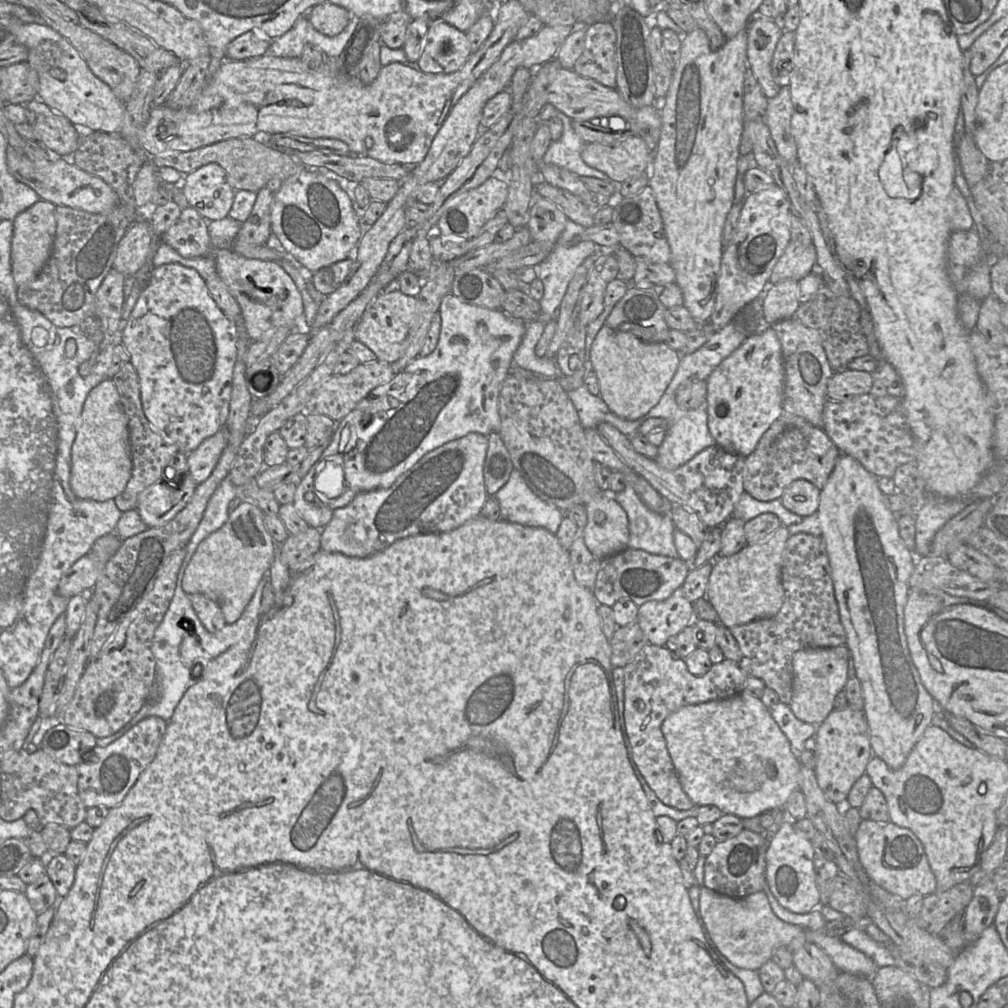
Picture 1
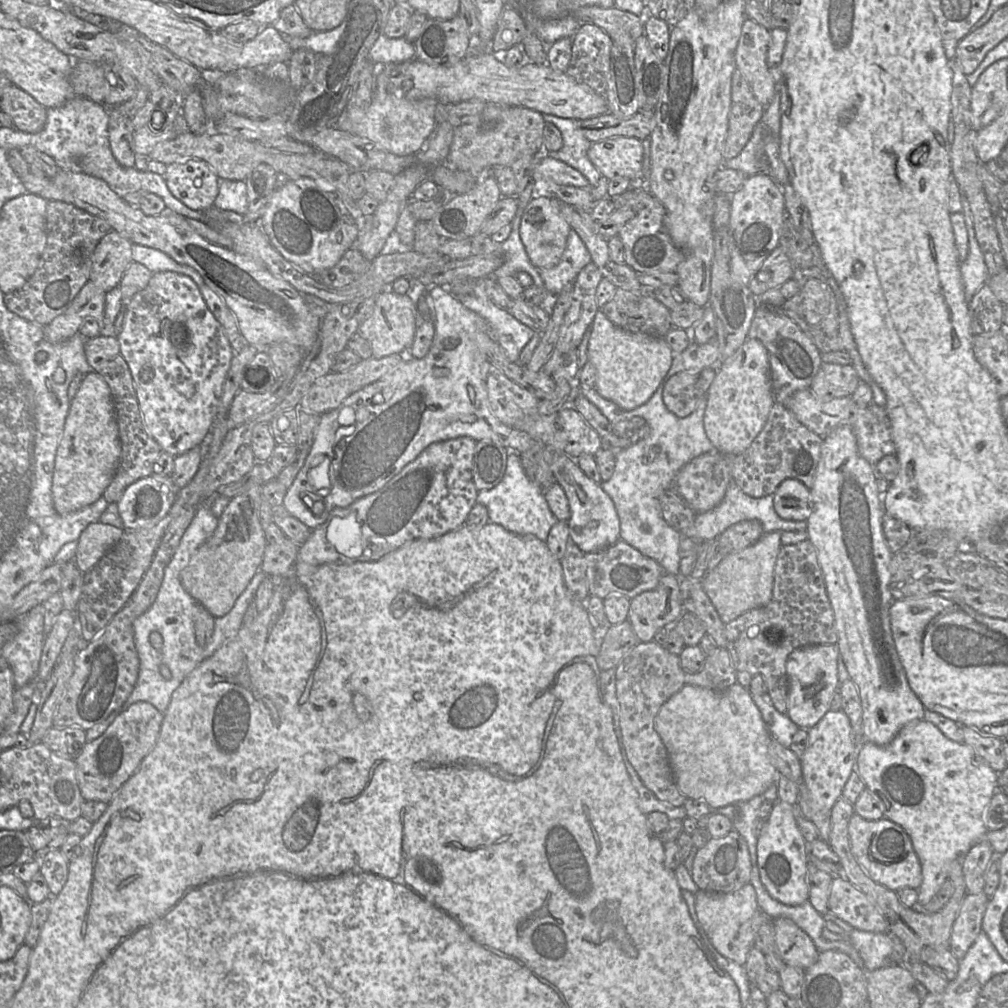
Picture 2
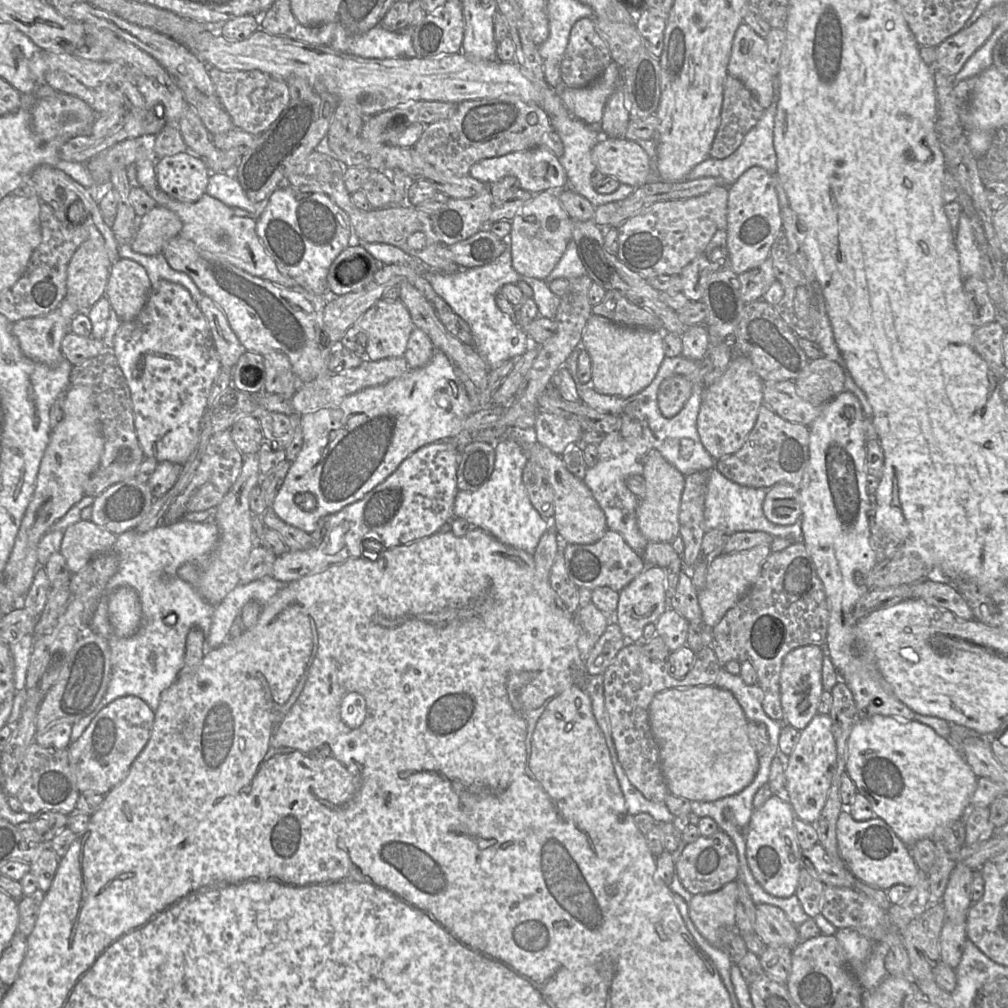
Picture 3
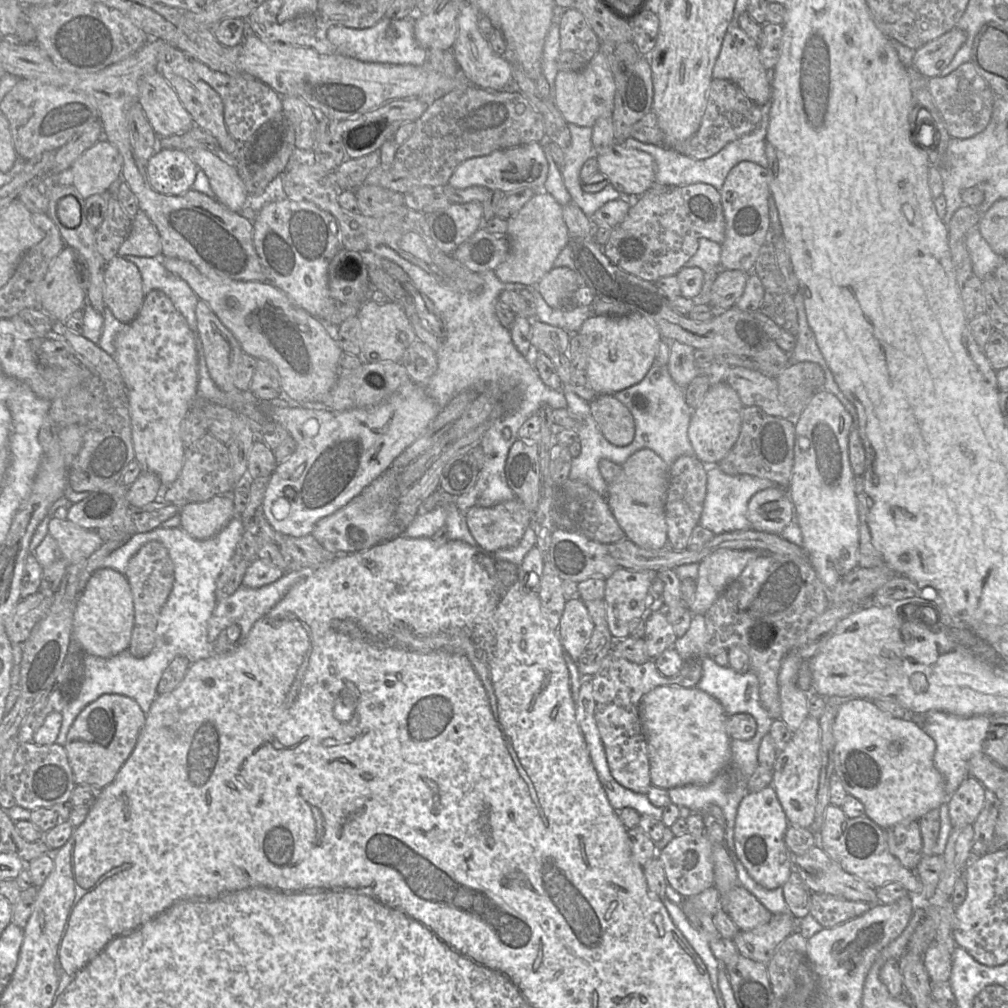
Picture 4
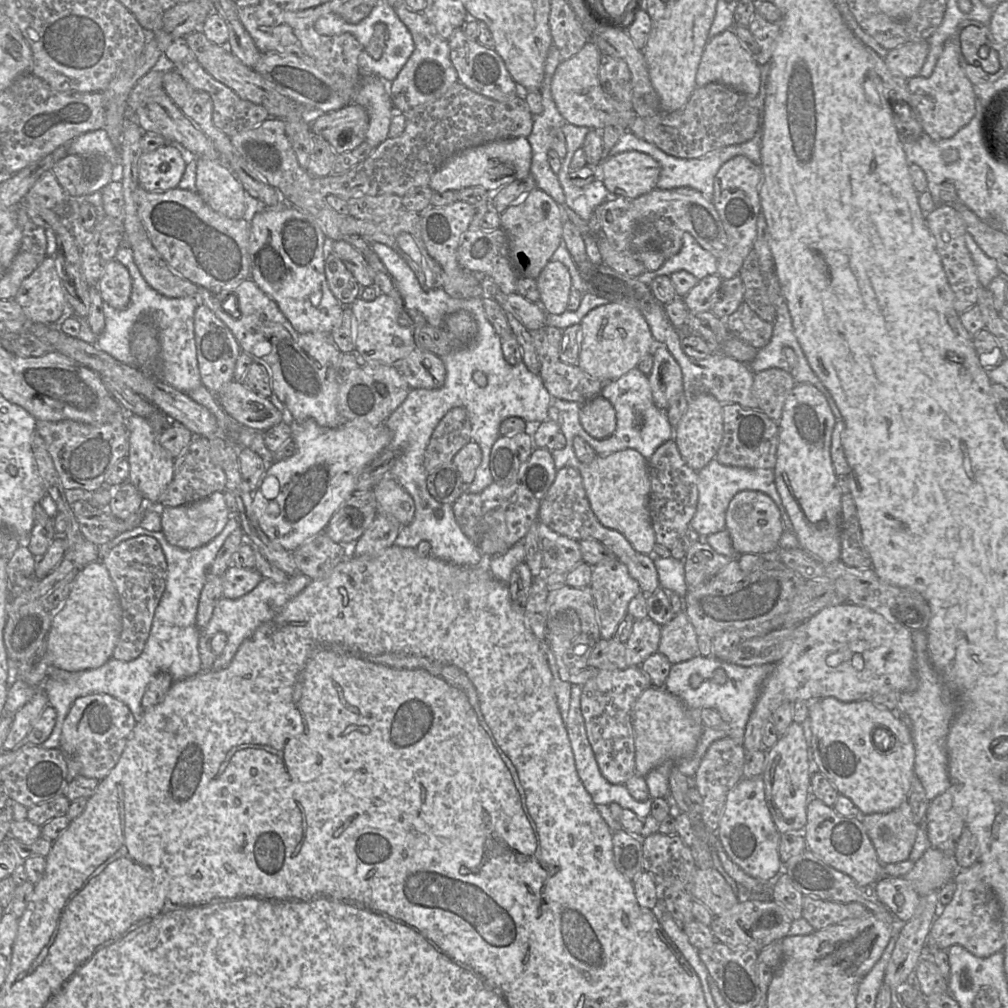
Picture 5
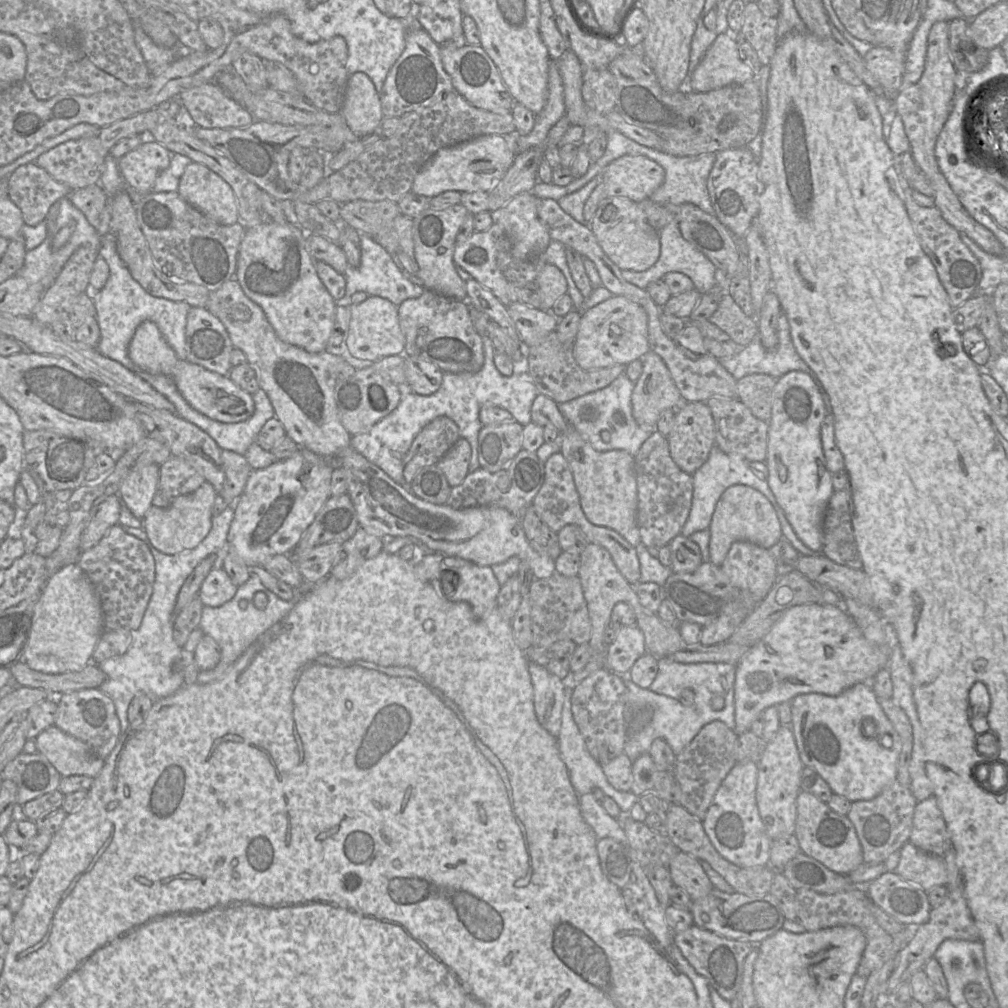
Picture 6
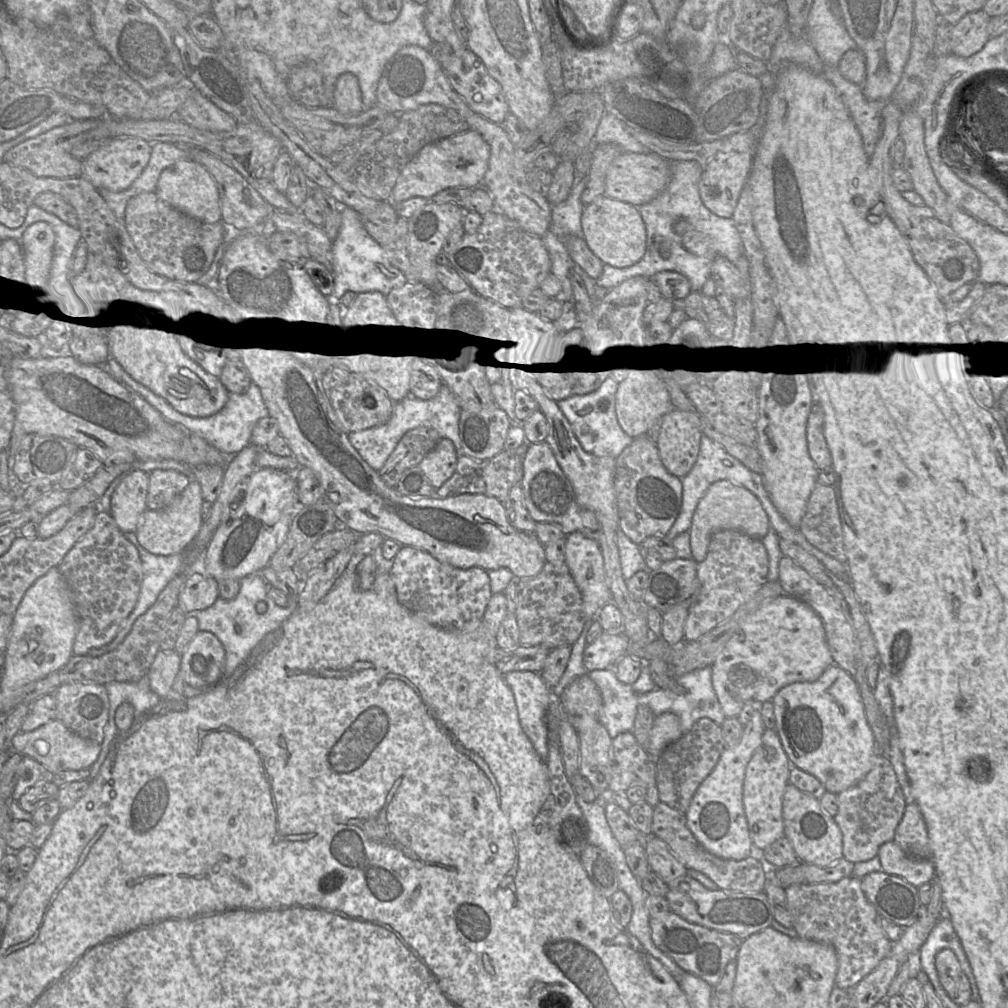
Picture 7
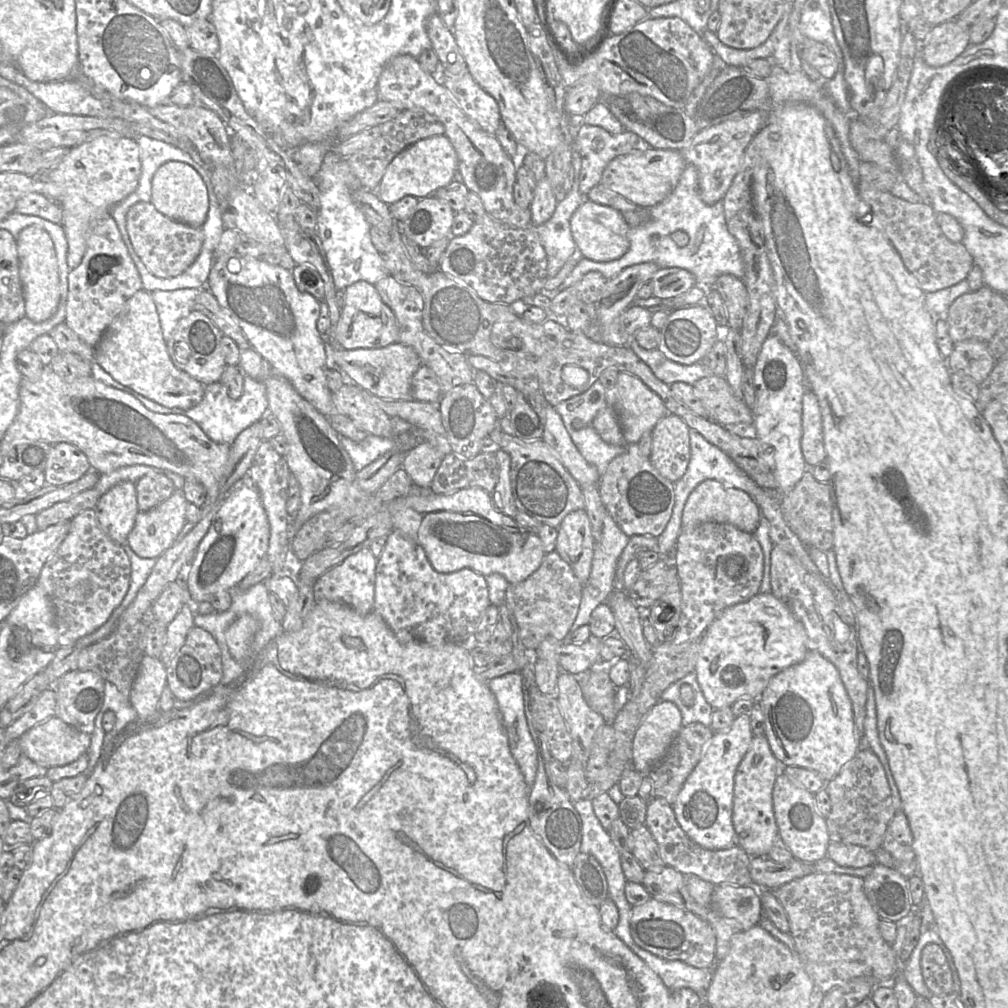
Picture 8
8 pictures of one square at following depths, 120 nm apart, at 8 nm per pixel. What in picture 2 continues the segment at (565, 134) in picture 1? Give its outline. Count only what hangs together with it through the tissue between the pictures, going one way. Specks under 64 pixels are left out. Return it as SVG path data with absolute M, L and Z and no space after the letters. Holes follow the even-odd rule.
M548 114L548 122L554 124L561 132L563 146L558 151L543 151L542 154L549 155L576 169L588 179L591 189L595 188L602 175L588 158L587 153L592 143L582 133L579 120Z

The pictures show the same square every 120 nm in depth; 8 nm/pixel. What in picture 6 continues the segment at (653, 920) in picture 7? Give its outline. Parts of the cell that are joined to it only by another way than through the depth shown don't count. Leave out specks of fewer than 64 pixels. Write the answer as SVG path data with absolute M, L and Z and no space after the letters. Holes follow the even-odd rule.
M696 925L681 932L674 932L673 942L695 971L705 977L710 986L728 1002L731 1002L739 992L743 980L745 959L757 945L728 939Z

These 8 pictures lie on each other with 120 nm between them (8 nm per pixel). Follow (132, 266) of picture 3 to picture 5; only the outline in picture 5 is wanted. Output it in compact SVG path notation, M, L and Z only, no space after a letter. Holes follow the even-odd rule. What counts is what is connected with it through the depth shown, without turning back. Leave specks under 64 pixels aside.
M111 260L97 282L103 302L117 310L123 310L130 301L132 283L127 268L117 260Z

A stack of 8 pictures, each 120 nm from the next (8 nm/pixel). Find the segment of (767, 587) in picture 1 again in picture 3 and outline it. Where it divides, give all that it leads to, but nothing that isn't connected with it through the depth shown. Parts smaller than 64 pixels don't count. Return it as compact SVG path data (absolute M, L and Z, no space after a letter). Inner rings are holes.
M759 545L747 551L720 554L708 560L705 585L698 592L698 602L705 625L716 626L726 612L746 595L755 583L764 561L771 553L770 545Z

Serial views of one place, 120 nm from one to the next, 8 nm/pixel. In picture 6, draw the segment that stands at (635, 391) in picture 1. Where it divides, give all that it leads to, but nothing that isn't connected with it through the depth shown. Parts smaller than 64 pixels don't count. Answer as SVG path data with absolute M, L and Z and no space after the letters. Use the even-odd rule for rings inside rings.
M613 295L581 314L573 349L574 358L581 368L590 370L618 364L628 365L649 351L648 315L631 300Z

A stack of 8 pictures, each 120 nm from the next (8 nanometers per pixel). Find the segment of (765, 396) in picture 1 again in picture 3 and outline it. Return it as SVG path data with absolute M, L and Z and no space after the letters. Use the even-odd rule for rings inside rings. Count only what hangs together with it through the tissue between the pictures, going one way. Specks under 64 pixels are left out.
M736 356L727 371L705 389L697 417L697 431L702 445L715 460L736 453L745 443L763 405L764 381L745 356Z

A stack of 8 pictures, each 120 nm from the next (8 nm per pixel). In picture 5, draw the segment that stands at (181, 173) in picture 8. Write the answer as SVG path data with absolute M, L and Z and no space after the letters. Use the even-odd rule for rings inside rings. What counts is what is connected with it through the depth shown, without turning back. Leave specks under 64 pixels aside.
M196 158L196 193L214 211L231 219L247 215L247 193L224 163Z

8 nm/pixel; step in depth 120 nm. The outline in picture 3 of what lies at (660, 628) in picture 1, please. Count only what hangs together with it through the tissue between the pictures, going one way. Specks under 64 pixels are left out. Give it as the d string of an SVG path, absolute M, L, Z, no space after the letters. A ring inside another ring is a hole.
M647 566L625 588L619 592L616 612L612 617L621 629L627 642L641 642L647 624L654 623L669 608L665 589L666 572L664 568Z

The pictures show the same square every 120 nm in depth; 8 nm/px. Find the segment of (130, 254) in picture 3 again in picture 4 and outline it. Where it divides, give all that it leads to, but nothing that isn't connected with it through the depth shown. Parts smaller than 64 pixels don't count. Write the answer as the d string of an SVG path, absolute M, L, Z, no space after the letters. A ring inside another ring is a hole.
M121 256L138 268L142 279L142 290L147 295L152 290L164 292L175 308L185 318L189 328L197 333L196 306L198 297L189 285L180 277L168 271L159 257Z

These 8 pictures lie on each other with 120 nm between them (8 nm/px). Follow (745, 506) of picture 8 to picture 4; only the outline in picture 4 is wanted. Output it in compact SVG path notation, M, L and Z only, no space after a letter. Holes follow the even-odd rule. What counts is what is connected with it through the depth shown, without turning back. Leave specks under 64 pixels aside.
M774 487L754 494L748 502L747 519L751 529L779 534L795 521L794 506L787 490Z

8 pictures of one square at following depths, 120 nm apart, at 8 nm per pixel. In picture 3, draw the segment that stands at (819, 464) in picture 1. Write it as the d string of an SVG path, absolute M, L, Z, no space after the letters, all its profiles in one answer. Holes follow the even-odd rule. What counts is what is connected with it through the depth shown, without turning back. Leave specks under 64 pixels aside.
M767 406L759 409L757 420L743 446L734 454L718 460L715 469L732 482L752 488L772 488L776 484L789 484L799 490L809 462L809 427L784 420Z

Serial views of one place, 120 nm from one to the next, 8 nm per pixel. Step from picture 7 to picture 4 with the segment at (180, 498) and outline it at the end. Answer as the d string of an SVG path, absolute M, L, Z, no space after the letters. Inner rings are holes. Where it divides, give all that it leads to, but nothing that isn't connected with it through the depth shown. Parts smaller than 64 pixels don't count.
M224 494L206 502L186 504L178 515L183 530L195 539L205 540L219 533L235 517L235 508L230 494Z

